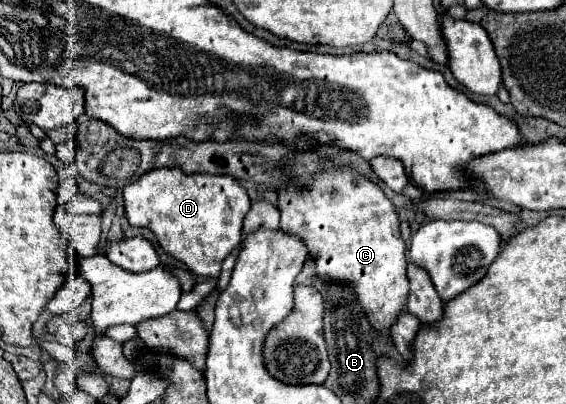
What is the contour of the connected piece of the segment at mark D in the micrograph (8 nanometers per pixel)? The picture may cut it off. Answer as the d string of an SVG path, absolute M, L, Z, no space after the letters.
M153 169L127 185L123 197L129 225L149 227L169 255L203 277L219 277L223 259L241 245L243 217L251 207L249 195L237 179L229 175L183 173L181 169Z

